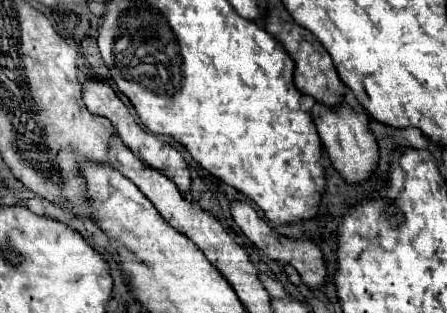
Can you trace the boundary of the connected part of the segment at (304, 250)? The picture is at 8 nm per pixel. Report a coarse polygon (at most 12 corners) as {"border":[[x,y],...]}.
{"border":[[231,201],[241,231],[269,259],[291,263],[321,287],[325,261],[313,241],[277,235],[243,201]]}

